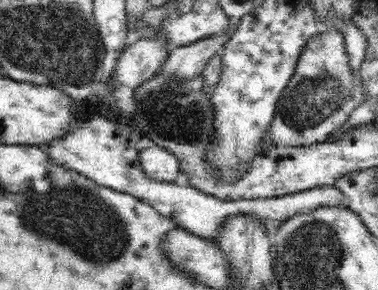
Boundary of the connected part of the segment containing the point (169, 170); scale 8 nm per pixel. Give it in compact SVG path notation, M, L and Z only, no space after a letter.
M158 145L144 149L141 152L142 169L150 177L162 181L176 181L180 175L177 156Z

